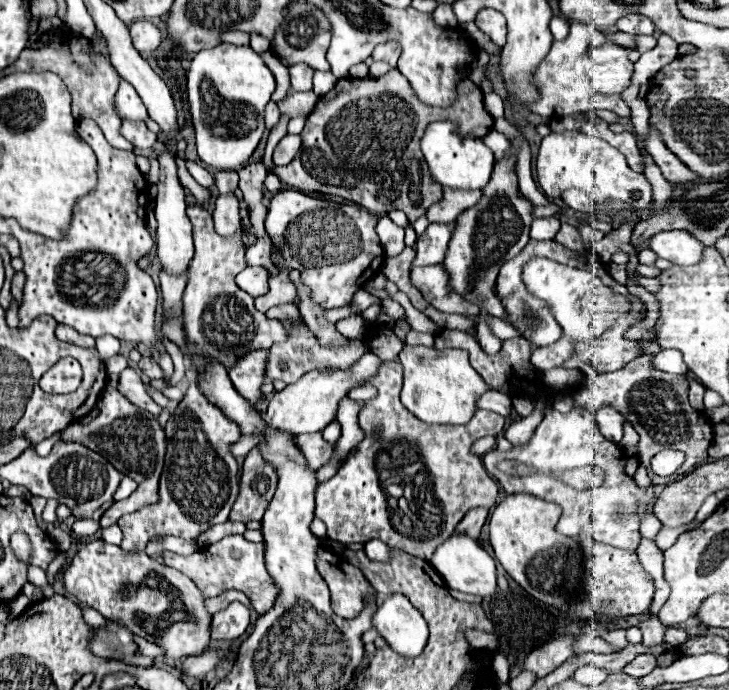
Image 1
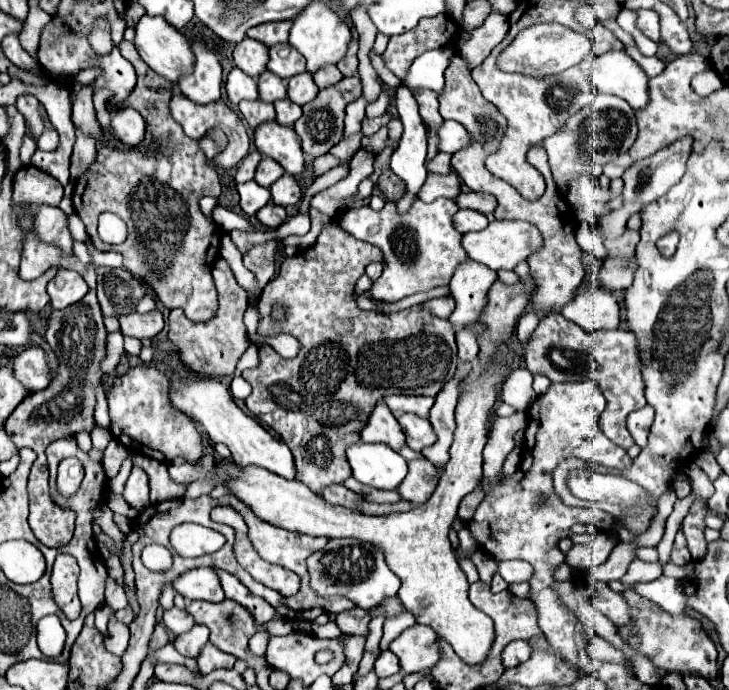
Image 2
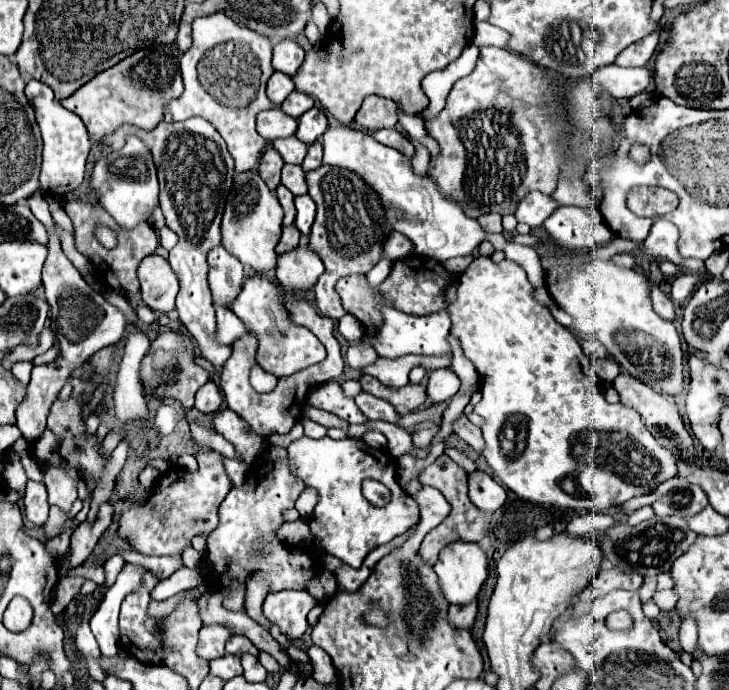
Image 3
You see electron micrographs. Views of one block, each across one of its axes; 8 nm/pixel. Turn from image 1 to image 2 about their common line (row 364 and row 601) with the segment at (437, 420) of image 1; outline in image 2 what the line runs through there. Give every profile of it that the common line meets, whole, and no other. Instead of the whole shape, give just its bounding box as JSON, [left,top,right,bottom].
[216,362,506,664]

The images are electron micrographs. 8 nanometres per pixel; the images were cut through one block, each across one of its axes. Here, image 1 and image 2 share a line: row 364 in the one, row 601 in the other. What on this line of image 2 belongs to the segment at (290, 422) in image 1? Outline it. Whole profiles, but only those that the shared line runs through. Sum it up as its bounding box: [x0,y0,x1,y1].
[308,538,400,610]

